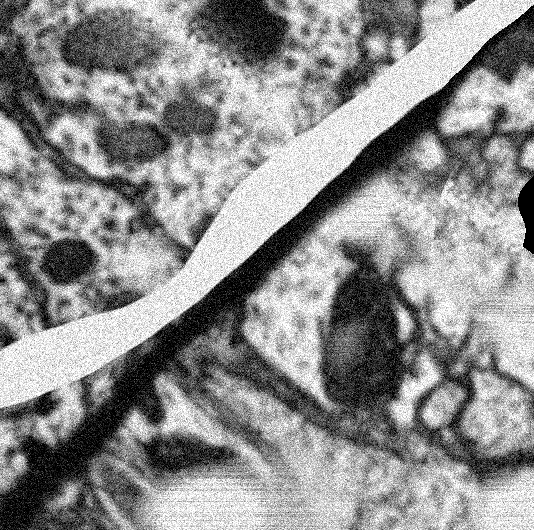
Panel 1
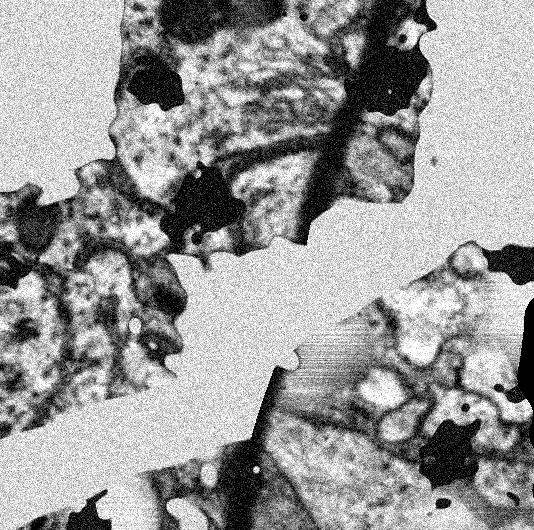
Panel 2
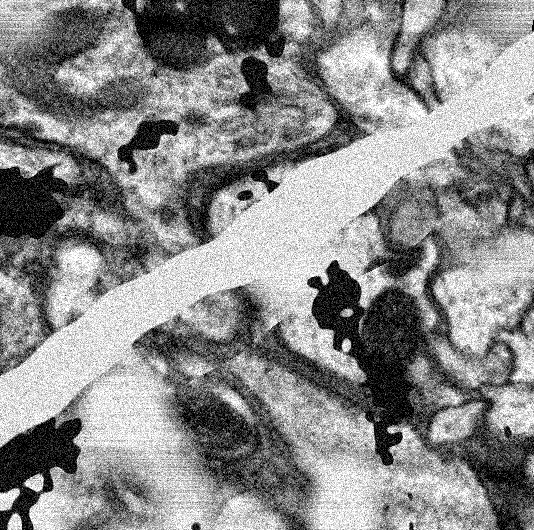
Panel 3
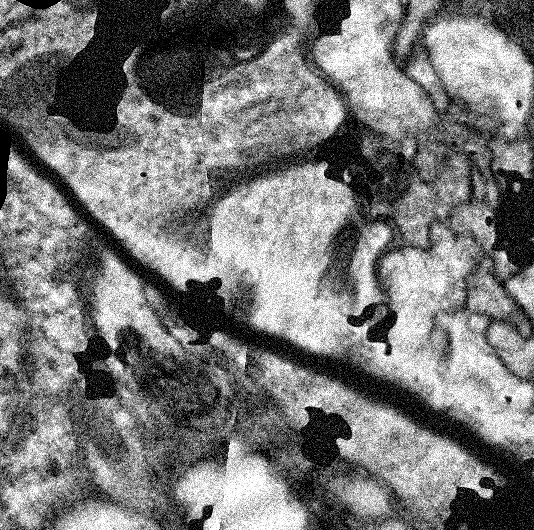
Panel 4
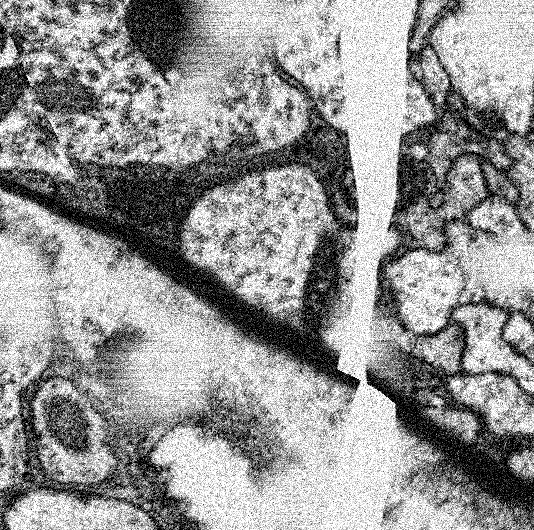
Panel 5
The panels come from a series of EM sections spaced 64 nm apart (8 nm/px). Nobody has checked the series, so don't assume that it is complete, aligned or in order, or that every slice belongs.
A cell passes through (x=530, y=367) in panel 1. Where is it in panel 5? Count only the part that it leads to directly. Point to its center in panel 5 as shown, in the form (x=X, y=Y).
(x=485, y=353)

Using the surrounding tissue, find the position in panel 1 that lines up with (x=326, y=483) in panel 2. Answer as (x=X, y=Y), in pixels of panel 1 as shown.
(x=321, y=481)

